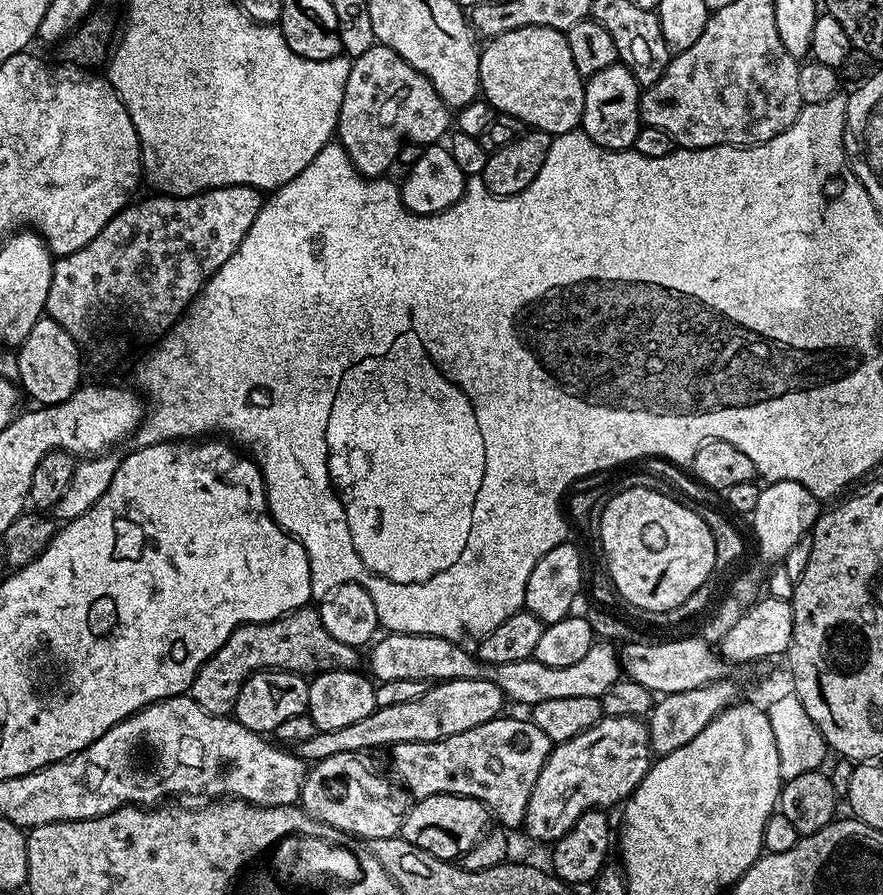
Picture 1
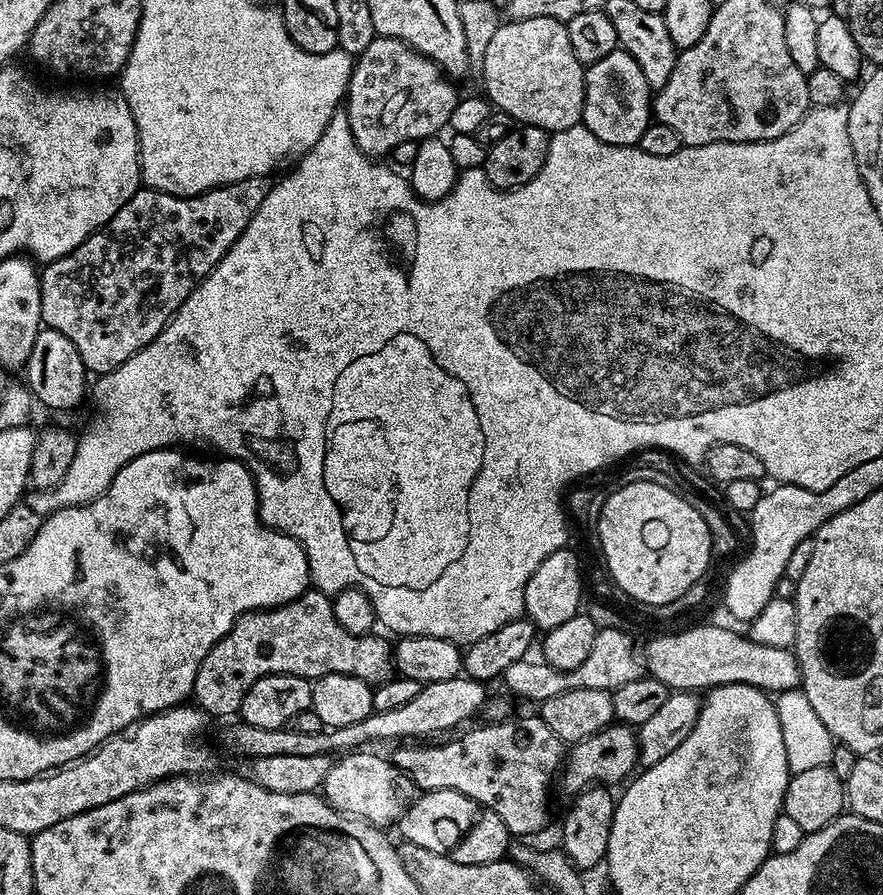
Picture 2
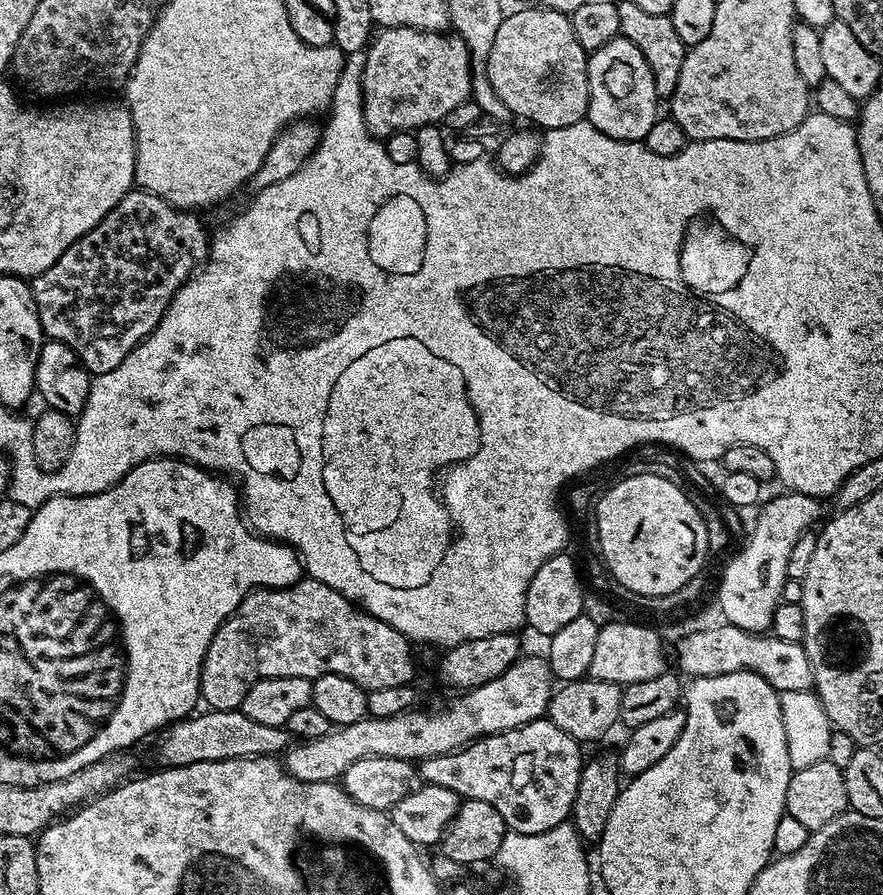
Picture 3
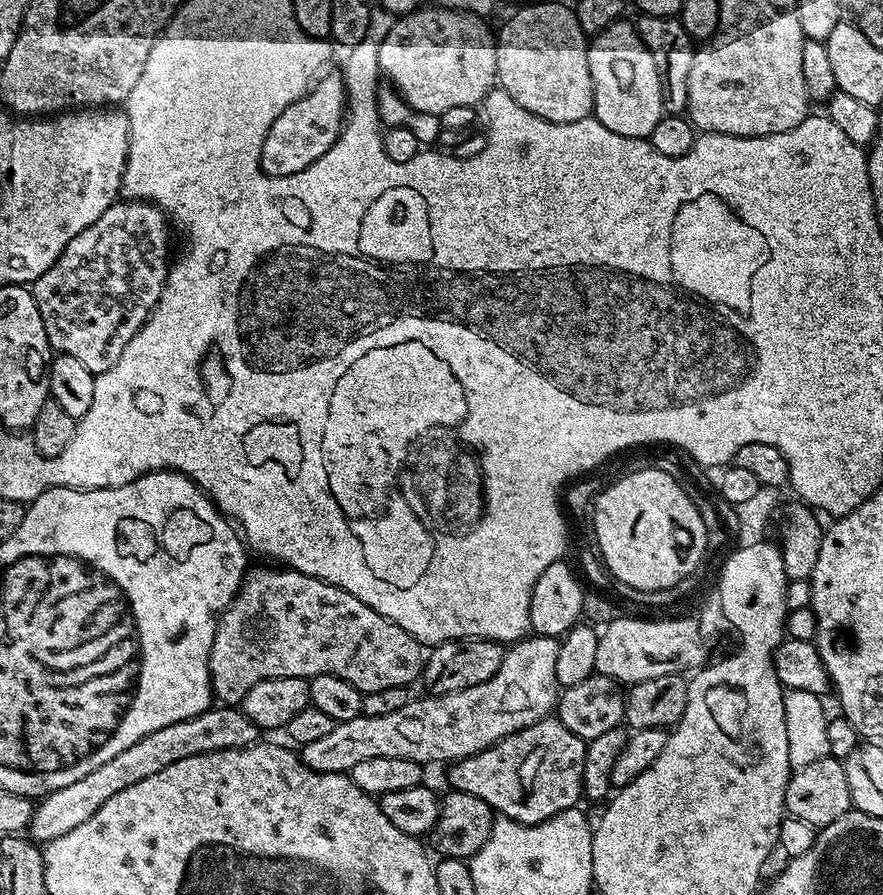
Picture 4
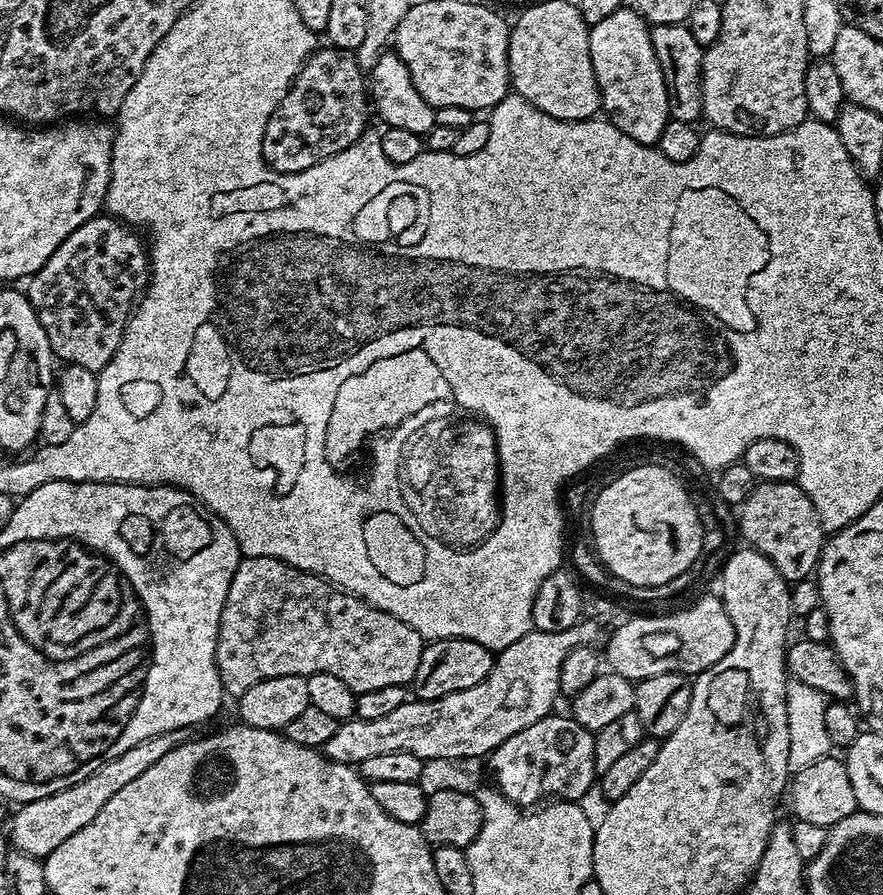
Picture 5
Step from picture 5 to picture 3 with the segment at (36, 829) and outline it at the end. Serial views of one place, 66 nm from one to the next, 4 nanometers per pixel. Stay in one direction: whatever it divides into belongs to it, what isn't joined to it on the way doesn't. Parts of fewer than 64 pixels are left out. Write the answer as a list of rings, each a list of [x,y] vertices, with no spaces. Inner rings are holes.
[[[239,710],[203,711],[189,714],[184,719],[169,724],[163,729],[161,736],[164,737],[156,744],[157,765],[177,768],[178,766],[190,766],[194,762],[218,762],[251,756],[276,756],[289,747],[290,737],[287,727],[265,726],[262,722],[254,722],[254,718],[246,718],[246,714]]]

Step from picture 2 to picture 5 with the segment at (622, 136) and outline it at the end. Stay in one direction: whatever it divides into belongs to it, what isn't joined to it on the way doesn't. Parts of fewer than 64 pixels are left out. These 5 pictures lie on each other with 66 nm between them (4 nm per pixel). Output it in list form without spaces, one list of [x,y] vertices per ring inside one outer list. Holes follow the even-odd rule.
[[[625,6],[619,8],[614,14],[610,14],[610,18],[602,18],[602,22],[591,25],[588,37],[590,38],[590,62],[594,66],[594,74],[600,87],[600,103],[607,119],[611,120],[614,126],[618,126],[618,130],[630,134],[634,142],[659,145],[662,126],[666,126],[670,117],[666,86],[660,63],[654,54],[654,46],[650,42],[648,21],[639,12]]]

